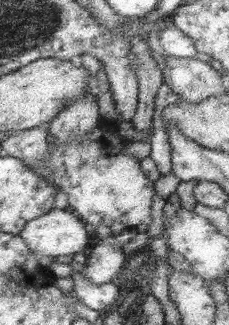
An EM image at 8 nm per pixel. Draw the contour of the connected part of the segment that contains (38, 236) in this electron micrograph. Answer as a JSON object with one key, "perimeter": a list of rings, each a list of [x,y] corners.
{"perimeter":[[[54,208],[48,214],[31,220],[21,235],[29,248],[45,260],[55,256],[82,253],[88,248],[88,242],[90,242],[90,232],[86,230],[86,222],[69,208]]]}

